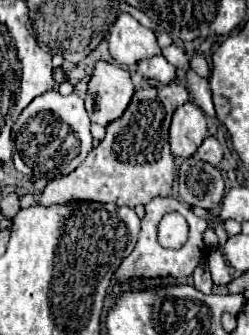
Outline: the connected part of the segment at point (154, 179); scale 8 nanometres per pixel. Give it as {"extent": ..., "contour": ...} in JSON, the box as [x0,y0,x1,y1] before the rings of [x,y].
{"extent":[22,81,190,207],"contour":[[[178,81],[136,91],[126,113],[106,127],[104,141],[100,141],[100,145],[88,153],[88,157],[80,163],[80,167],[76,167],[76,171],[72,171],[66,177],[50,181],[42,195],[24,195],[22,207],[28,207],[34,203],[42,203],[42,205],[68,203],[72,199],[136,207],[136,205],[146,205],[154,197],[168,197],[172,191],[172,183],[174,183],[174,155],[170,153],[170,145],[168,145],[168,127],[170,127],[170,119],[172,119],[174,109],[180,107],[182,103],[186,103],[188,99],[190,99],[188,87]]]}

